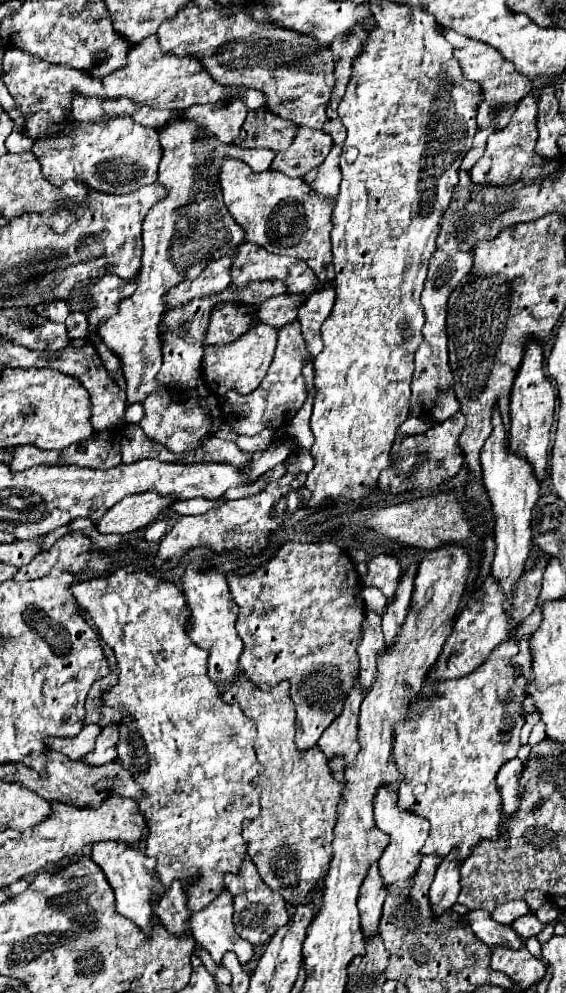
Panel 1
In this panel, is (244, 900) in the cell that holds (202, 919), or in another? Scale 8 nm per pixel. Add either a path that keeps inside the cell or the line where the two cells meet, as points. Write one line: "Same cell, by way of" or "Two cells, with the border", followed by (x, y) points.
Two cells, with the border (226, 889), (231, 893), (233, 899), (234, 914), (232, 917), (232, 921), (235, 925), (235, 930), (241, 938), (248, 940), (254, 947)

